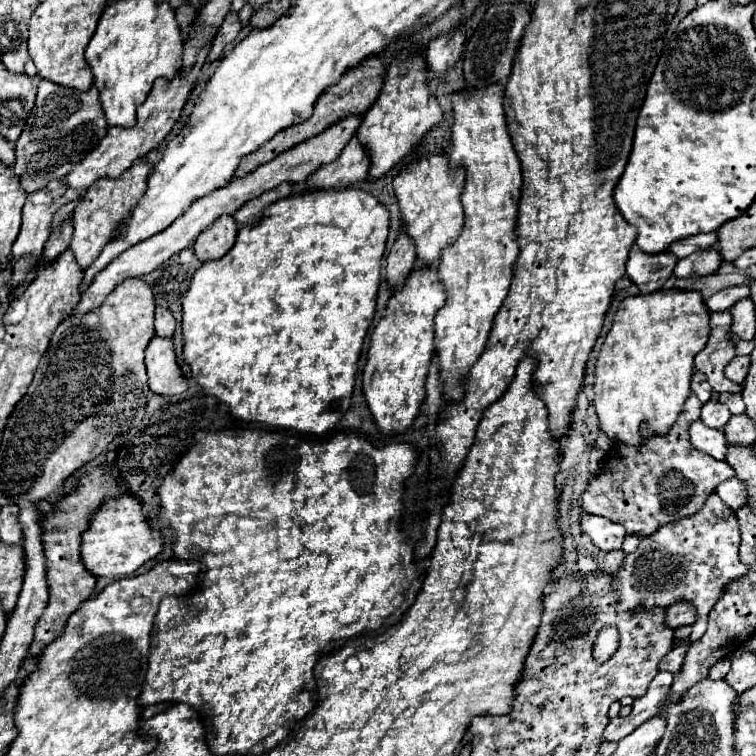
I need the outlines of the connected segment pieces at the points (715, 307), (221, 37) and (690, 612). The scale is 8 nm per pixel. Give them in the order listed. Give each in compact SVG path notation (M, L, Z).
M742 283L742 285L734 285L734 287L728 287L728 289L714 293L706 301L706 305L708 305L710 311L724 311L724 309L730 309L736 301L740 301L748 295L750 295L750 283Z
M228 13L226 19L224 19L224 23L222 23L222 27L218 29L218 33L216 33L216 37L214 37L214 43L212 43L212 47L210 47L208 59L210 59L210 61L220 59L222 51L226 49L228 43L232 43L232 41L236 39L236 35L240 33L240 29L242 29L242 25L238 23L238 15L236 15L236 13Z
M678 601L678 603L674 603L674 605L668 607L666 623L668 623L668 627L678 629L682 625L692 625L694 617L696 617L694 605L690 601Z

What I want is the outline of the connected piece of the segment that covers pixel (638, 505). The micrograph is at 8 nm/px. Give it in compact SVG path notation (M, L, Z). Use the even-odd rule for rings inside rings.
M690 395L688 401L684 403L684 409L682 409L678 421L670 427L670 431L666 435L650 435L650 433L642 435L640 449L626 447L624 443L614 443L610 447L606 459L602 461L600 473L594 479L590 479L590 483L582 495L582 509L586 513L602 515L610 521L616 521L626 527L626 533L638 533L642 537L654 533L656 527L662 523L670 523L670 521L682 519L686 515L694 515L702 507L706 497L716 489L718 483L734 477L734 469L726 461L716 461L710 455L704 455L690 445L688 425L700 417L700 407L702 407L700 399Z

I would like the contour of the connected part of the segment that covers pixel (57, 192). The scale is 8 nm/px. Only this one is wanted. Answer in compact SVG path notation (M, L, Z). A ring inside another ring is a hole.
M58 179L58 181L50 181L46 187L38 189L38 191L32 191L26 195L26 205L24 205L24 211L22 211L22 229L20 229L20 235L18 239L14 241L12 245L12 255L16 259L20 257L42 257L42 249L44 249L44 243L50 235L50 221L52 221L52 215L62 207L66 205L68 201L74 201L80 197L80 191L70 191L64 187L64 181Z

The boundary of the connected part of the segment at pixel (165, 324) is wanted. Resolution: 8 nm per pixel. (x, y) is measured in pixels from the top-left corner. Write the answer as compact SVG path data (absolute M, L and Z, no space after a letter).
M156 307L156 335L160 337L172 337L176 329L176 319L170 309Z

